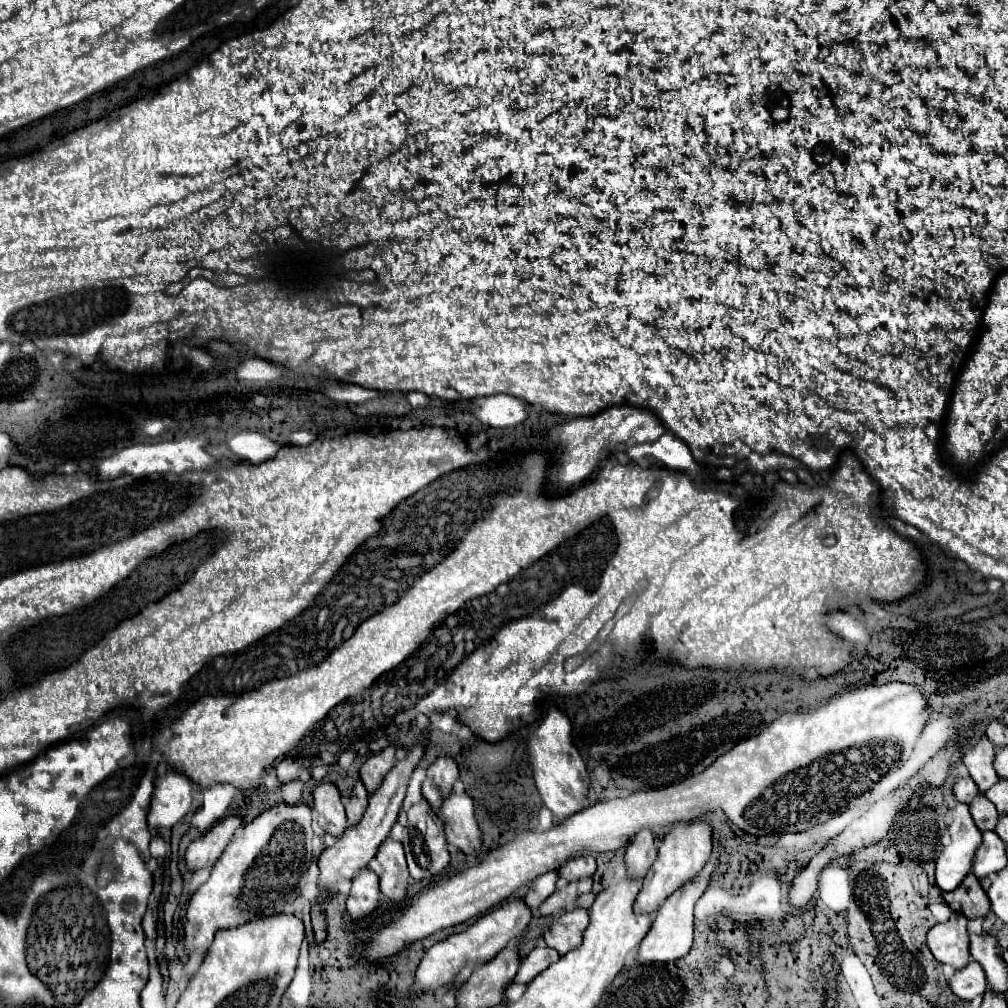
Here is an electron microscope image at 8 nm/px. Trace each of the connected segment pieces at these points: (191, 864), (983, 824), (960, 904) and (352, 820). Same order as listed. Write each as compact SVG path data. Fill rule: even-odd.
M229 815L227 819L219 821L215 827L211 827L205 835L201 835L197 841L193 841L187 847L187 867L197 871L205 865L215 863L223 849L229 845L233 833L243 825L243 817L241 815Z
M979 793L975 797L975 801L969 805L971 809L971 815L973 815L973 821L975 825L979 827L979 831L987 831L987 829L995 829L997 825L997 819L999 819L999 813L995 809L995 805L983 797L983 793Z
M969 873L969 877L965 877L965 881L959 885L959 889L943 893L943 899L949 903L949 907L953 911L959 911L959 913L967 915L969 919L985 917L991 907L987 893L983 891L983 887L979 885L979 879L973 873Z
M357 781L355 787L353 787L353 791L351 791L351 795L349 795L349 799L347 799L347 807L345 807L347 809L347 821L349 821L349 825L355 825L361 819L361 815L365 813L365 809L367 809L367 797L369 797L369 793L367 793L363 781Z

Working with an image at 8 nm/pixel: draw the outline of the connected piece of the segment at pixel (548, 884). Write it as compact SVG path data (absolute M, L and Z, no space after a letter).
M549 871L549 873L537 877L537 879L533 881L533 885L529 887L527 895L525 895L525 903L527 903L533 911L537 911L537 907L555 891L557 879L559 879L559 873L557 873L557 871Z

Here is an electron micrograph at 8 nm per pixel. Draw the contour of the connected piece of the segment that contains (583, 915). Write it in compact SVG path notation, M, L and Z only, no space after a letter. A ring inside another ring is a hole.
M571 909L571 911L565 911L555 921L555 925L543 935L543 939L549 947L557 949L559 955L565 955L581 943L583 931L587 929L587 925L589 925L587 909Z

